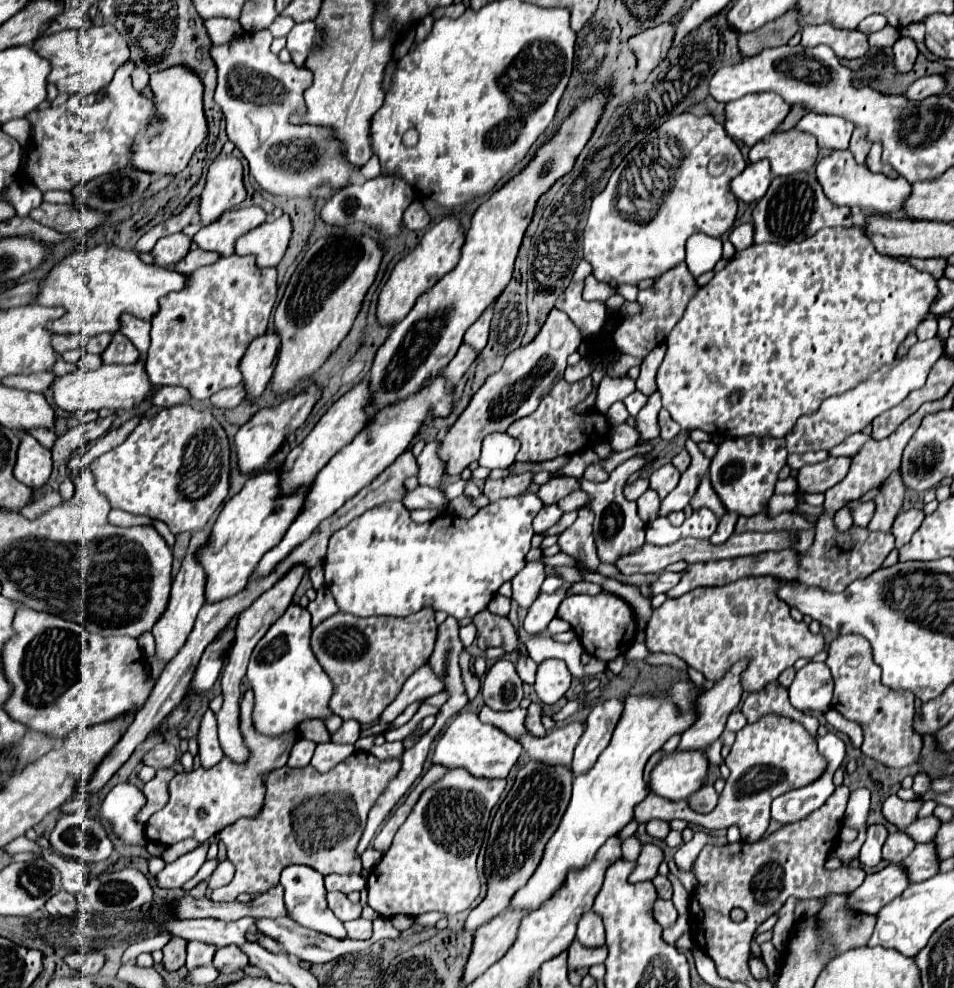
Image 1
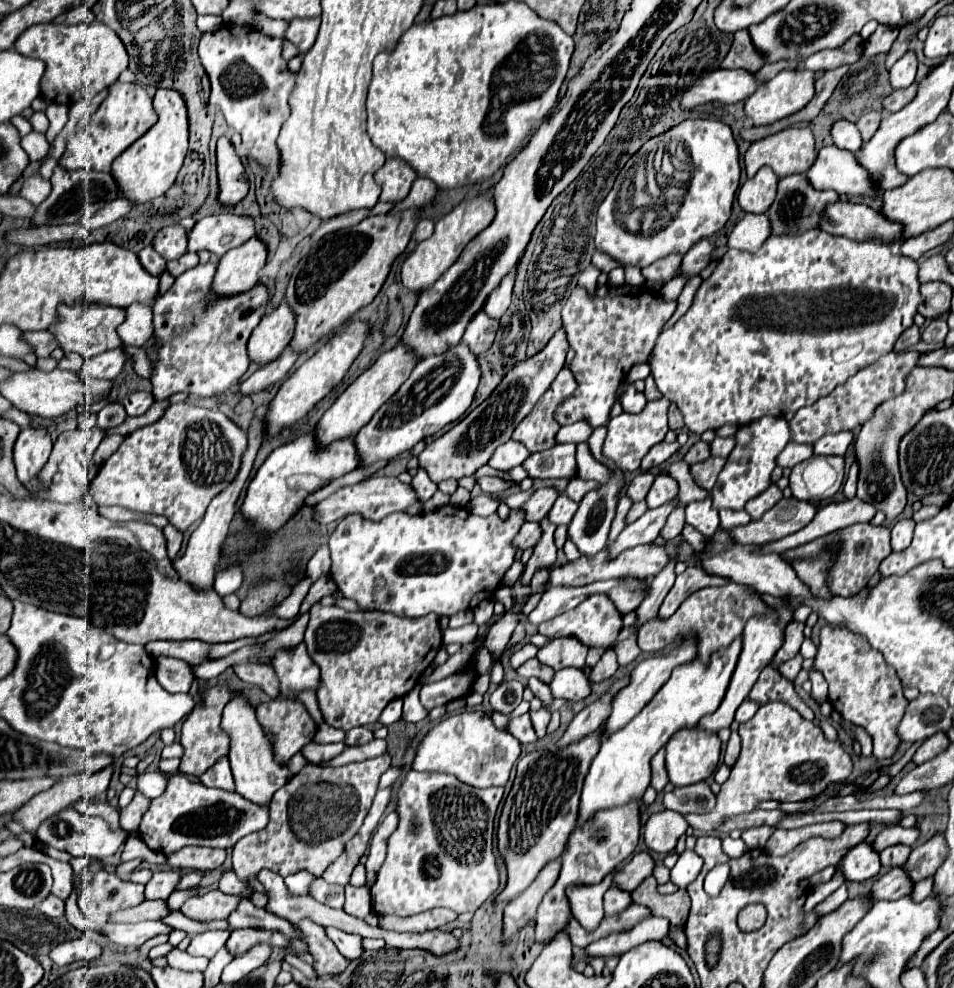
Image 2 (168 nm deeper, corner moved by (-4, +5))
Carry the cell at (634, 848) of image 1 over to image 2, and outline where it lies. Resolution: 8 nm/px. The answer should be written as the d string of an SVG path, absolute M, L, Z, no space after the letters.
M615 871L609 873L598 885L572 885L566 891L572 917L588 931L596 929L600 919L604 917L602 911L602 897L608 891Z

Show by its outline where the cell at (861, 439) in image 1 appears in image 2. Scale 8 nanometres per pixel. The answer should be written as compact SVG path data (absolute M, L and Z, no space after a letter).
M842 431L836 435L824 435L814 443L814 455L844 455L852 445L854 435L850 431Z

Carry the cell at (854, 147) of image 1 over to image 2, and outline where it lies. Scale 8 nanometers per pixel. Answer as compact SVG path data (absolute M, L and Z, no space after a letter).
M868 111L866 115L862 115L862 117L858 119L856 127L858 127L858 131L862 133L864 143L870 141L872 135L876 133L876 129L878 129L878 125L880 125L880 119L882 119L882 113L880 113L880 111Z

